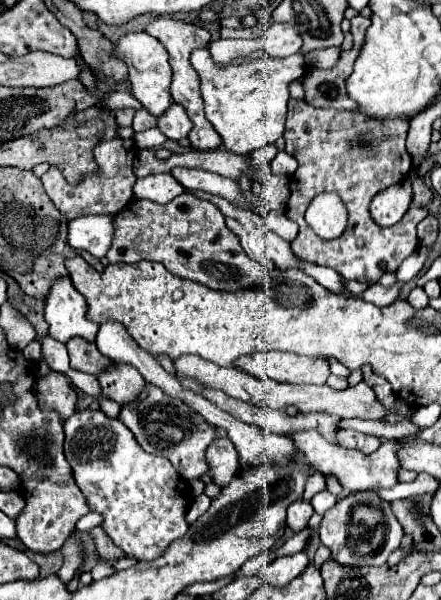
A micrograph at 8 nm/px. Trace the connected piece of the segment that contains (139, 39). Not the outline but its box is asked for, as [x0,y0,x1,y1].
[115,33,173,117]

